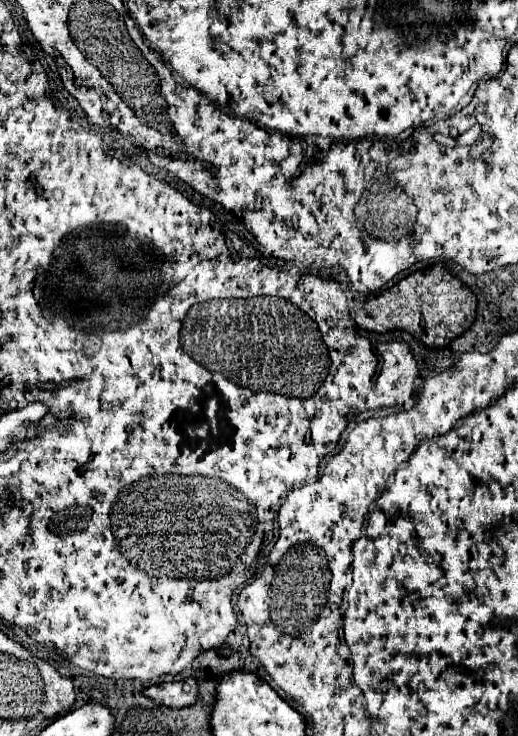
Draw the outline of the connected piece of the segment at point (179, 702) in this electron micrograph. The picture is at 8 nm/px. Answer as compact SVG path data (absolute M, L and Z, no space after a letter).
M194 680L192 682L192 690L190 692L184 692L182 690L182 684L180 682L166 682L166 684L160 684L160 686L150 686L144 690L144 696L152 698L154 702L158 704L164 704L168 708L184 708L184 706L190 706L194 704L196 696L198 696L198 686Z

